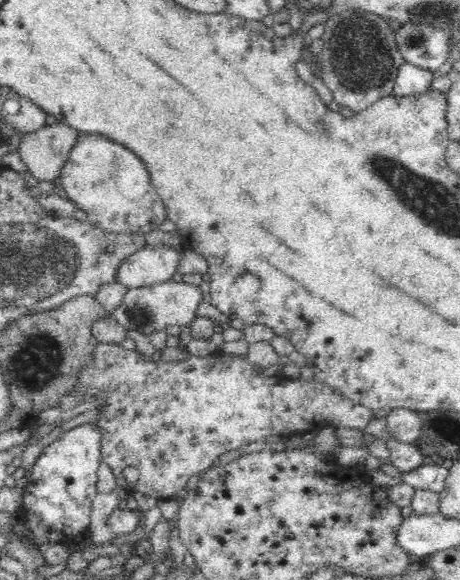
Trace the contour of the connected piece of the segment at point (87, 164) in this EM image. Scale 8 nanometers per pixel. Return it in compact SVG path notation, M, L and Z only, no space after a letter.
M97 134L80 135L70 157L59 175L61 186L67 199L73 201L87 214L87 220L95 227L119 234L142 234L159 230L167 219L167 207L152 183L146 165L126 147L105 136Z

